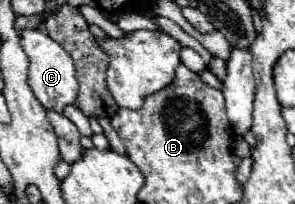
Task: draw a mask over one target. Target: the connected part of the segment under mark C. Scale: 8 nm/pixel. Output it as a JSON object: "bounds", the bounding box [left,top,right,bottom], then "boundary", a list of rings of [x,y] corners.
{"bounds":[22,29,78,113],"boundary":[[[24,29],[22,31],[22,47],[24,53],[30,59],[30,71],[28,71],[28,85],[34,91],[36,99],[50,111],[62,113],[66,105],[76,103],[78,95],[78,81],[76,81],[76,71],[74,71],[74,61],[72,57],[58,45],[50,35],[44,31],[36,29]]]}

